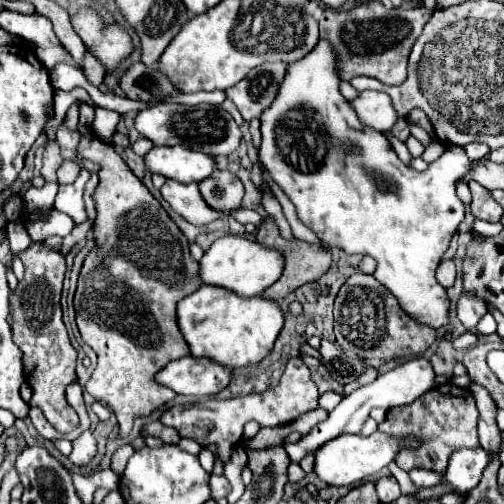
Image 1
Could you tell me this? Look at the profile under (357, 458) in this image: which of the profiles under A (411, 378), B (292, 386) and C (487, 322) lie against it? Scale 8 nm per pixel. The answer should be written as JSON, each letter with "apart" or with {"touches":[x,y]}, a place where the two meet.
{"A":{"touches":[334,438]},"B":"apart","C":"apart"}

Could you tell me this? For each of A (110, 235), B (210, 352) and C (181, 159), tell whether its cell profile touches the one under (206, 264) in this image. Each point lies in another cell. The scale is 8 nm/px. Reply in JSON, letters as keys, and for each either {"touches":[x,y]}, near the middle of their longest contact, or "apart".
{"A":{"touches":[197,273]},"B":{"touches":[230,291]},"C":"apart"}

